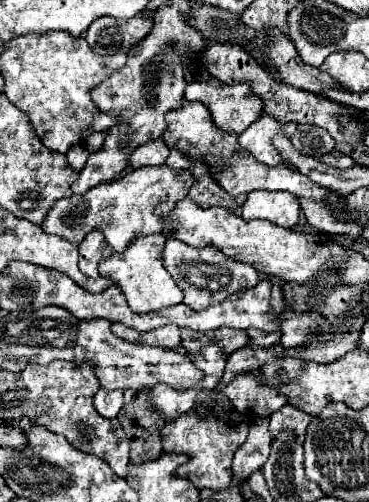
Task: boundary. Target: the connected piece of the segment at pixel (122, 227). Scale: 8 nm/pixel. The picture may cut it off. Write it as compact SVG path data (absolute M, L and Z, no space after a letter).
M169 165L141 167L135 171L129 171L119 181L101 183L89 189L89 193L71 195L69 199L59 199L53 205L53 209L45 215L45 221L41 223L41 227L45 233L53 233L75 243L79 243L93 227L97 227L103 231L107 243L117 253L123 253L133 239L161 233L164 219L175 204L181 201L181 197L187 195L187 191L181 193L187 173L189 171L169 169Z

